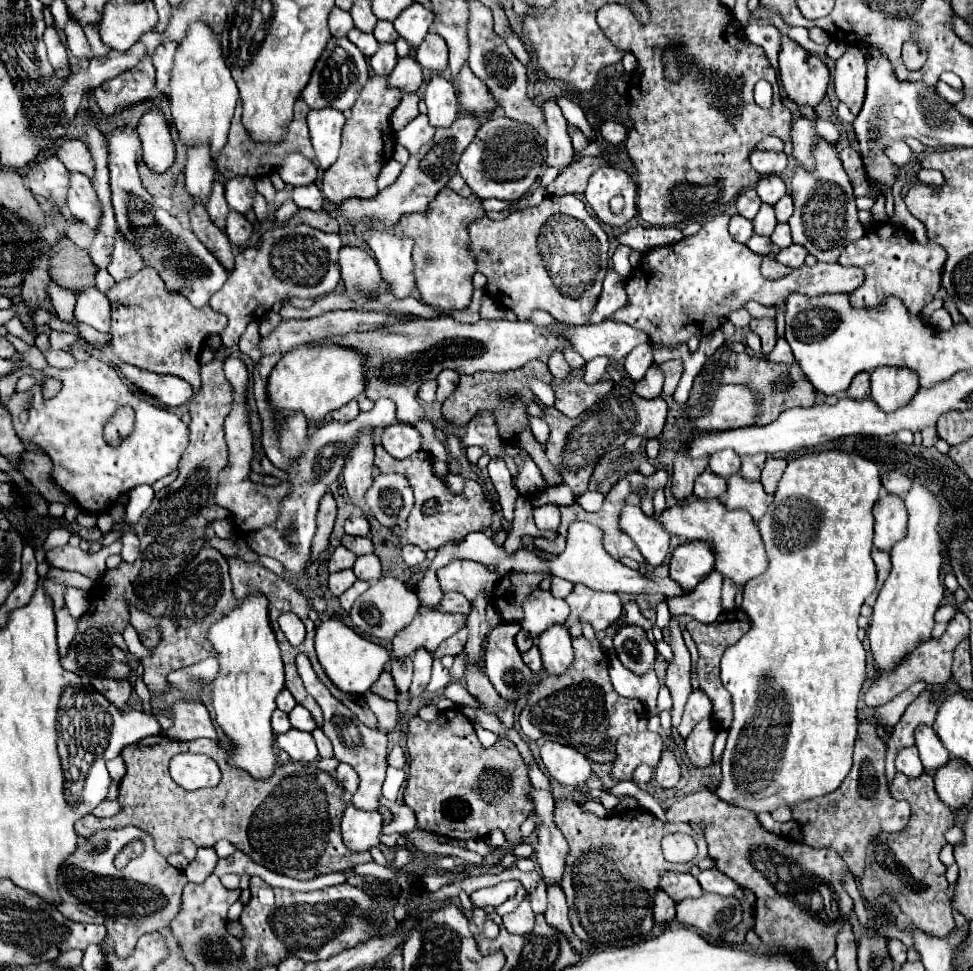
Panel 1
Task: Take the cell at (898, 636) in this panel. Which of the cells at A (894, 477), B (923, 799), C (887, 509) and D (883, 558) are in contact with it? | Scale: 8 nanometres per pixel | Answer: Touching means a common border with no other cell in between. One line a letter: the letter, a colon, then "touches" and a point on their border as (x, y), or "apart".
A: touches (909, 489)
B: apart
C: touches (906, 524)
D: touches (889, 572)

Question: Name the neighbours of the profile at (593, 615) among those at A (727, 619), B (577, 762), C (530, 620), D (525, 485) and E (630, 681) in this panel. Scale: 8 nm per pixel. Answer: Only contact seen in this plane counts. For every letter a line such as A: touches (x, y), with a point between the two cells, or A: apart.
A: apart
B: apart
C: touches (569, 607)
D: apart
E: apart

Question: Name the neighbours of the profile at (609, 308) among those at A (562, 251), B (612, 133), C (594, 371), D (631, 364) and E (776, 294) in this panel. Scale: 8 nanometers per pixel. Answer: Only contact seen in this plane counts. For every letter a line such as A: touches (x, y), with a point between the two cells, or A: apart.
A: touches (598, 297)
B: apart
C: apart
D: apart
E: touches (627, 297)

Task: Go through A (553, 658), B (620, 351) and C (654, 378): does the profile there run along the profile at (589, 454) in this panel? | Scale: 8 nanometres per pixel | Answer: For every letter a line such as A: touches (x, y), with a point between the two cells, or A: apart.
A: apart
B: apart
C: touches (644, 397)

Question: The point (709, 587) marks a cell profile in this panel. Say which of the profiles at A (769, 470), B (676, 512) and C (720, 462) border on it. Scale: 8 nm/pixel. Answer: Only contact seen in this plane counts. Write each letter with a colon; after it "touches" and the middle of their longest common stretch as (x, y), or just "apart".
A: apart
B: touches (719, 574)
C: apart

